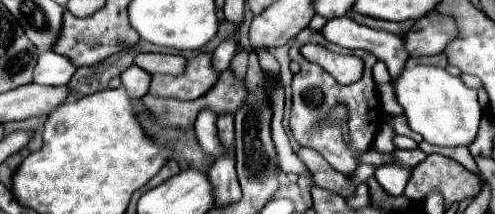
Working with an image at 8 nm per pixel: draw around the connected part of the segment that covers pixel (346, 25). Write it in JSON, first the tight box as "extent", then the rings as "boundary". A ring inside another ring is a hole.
{"extent":[321,16,409,80],"boundary":[[[347,16],[331,18],[321,32],[329,42],[335,42],[343,48],[361,48],[361,50],[373,52],[381,62],[387,64],[393,80],[399,76],[405,60],[409,58],[403,36],[397,36],[385,30],[367,28]]]}

